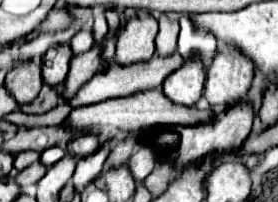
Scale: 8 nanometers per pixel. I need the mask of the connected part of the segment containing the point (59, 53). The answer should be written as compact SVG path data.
M69 43L53 45L43 57L43 81L49 83L51 87L57 87L59 83L63 83L69 71L71 55L73 53L71 53Z

